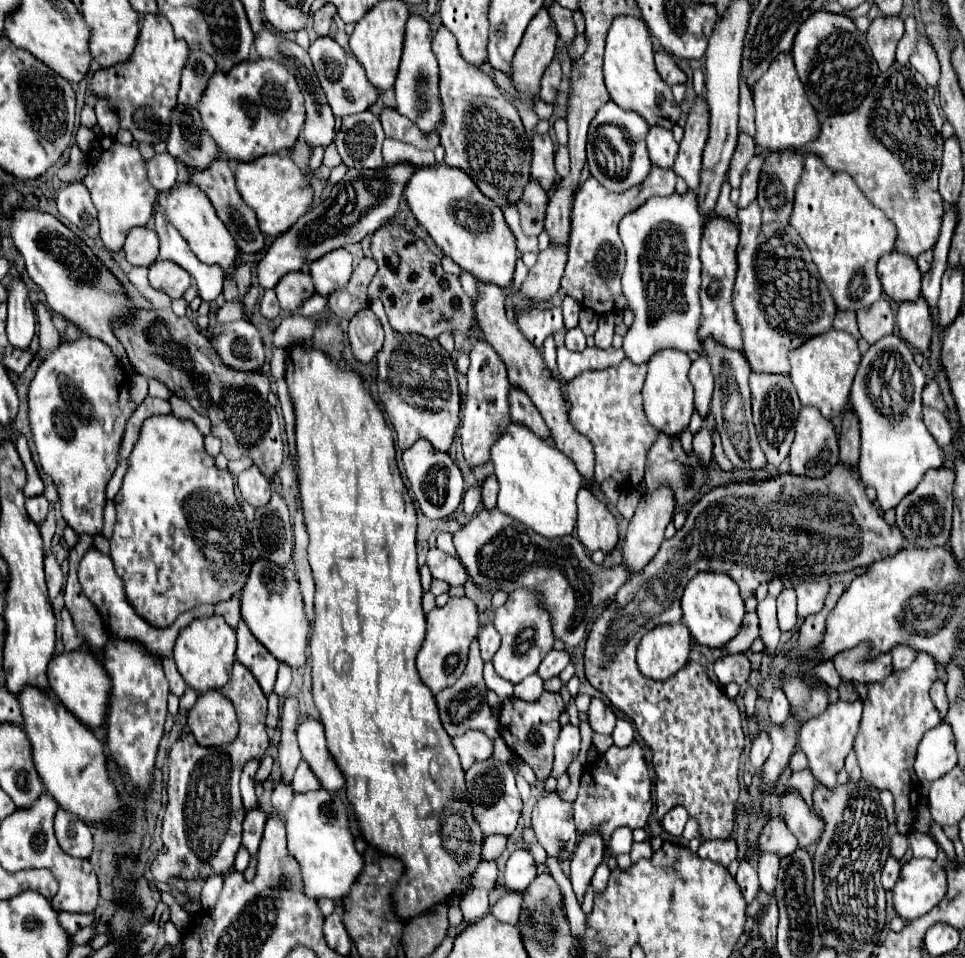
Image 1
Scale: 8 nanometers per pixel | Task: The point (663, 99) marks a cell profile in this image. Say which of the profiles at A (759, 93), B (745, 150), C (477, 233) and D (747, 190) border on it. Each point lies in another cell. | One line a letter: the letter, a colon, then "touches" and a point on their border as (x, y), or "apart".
A: apart
B: apart
C: apart
D: apart

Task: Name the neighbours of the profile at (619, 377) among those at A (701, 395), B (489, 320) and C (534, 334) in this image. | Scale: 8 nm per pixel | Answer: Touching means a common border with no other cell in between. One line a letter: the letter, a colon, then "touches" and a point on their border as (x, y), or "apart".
A: apart
B: touches (579, 433)
C: apart

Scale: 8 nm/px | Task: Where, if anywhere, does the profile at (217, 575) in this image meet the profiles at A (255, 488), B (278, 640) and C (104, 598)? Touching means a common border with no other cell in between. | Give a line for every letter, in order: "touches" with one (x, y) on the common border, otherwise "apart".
A: touches (236, 490)
B: touches (247, 575)
C: touches (126, 594)

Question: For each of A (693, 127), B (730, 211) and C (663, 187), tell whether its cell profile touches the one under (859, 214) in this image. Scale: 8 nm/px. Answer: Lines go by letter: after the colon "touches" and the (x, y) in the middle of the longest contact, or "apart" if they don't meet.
A: apart
B: apart
C: apart

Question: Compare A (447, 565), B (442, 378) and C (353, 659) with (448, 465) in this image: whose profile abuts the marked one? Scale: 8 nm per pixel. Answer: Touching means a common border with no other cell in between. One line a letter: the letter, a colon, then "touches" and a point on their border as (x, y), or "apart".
A: apart
B: touches (429, 442)
C: touches (408, 488)

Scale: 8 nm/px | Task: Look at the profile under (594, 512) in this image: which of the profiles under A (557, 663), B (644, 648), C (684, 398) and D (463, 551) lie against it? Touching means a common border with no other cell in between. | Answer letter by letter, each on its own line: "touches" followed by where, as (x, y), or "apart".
A: apart
B: apart
C: apart
D: touches (583, 545)

